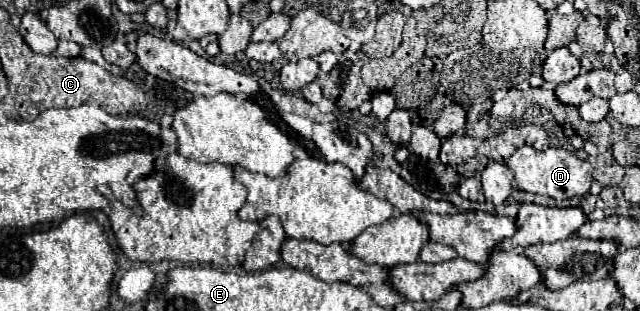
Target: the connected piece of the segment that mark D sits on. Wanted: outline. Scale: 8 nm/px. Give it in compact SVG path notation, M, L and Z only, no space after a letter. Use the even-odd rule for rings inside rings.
M531 145L519 147L507 161L507 167L513 171L513 187L529 193L549 195L553 199L569 199L575 195L583 195L589 191L591 183L591 163L579 159L575 153L563 147L549 147L545 151L537 151Z

